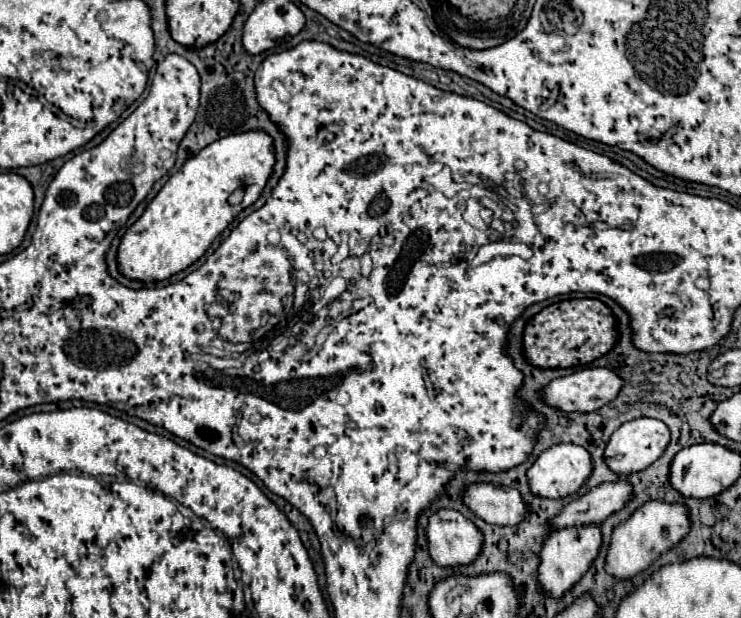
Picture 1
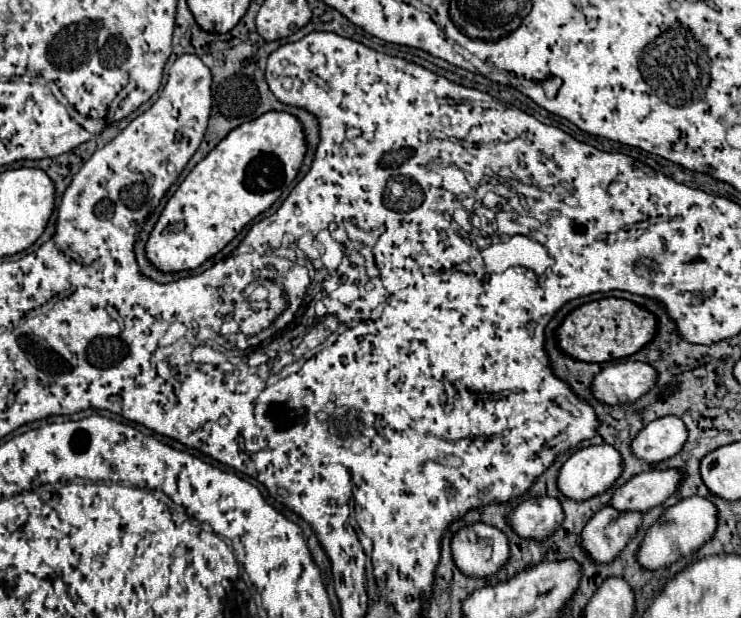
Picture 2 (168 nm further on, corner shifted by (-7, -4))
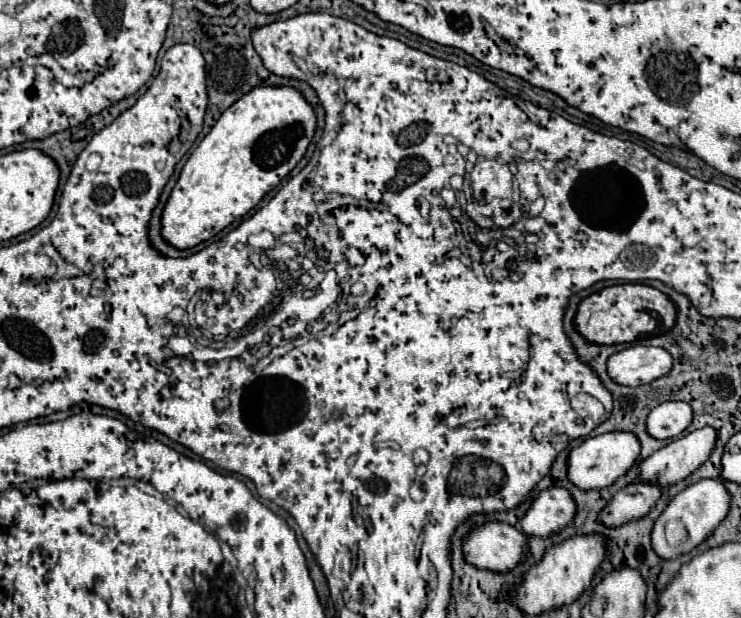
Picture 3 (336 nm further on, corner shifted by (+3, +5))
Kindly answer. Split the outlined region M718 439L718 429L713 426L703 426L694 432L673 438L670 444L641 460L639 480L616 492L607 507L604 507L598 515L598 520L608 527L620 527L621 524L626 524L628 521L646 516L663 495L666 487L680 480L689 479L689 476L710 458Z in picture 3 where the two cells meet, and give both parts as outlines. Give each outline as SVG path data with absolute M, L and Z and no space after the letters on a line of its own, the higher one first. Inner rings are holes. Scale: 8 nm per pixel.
M703 426L694 432L673 438L670 444L641 460L639 481L650 482L651 484L658 483L666 488L680 480L689 479L689 476L710 458L718 439L718 429L713 428L713 426Z
M639 480L615 493L598 520L608 527L620 527L628 521L643 518L663 495L665 487Z

